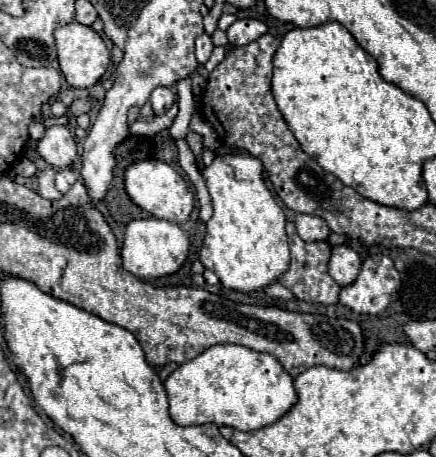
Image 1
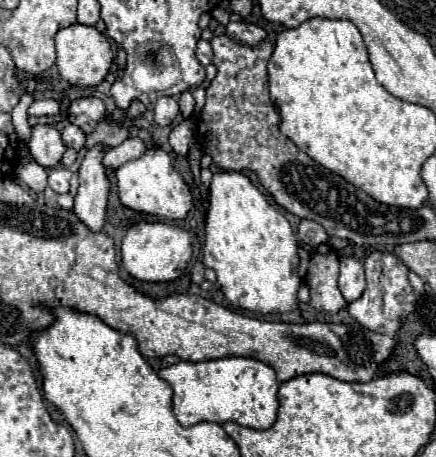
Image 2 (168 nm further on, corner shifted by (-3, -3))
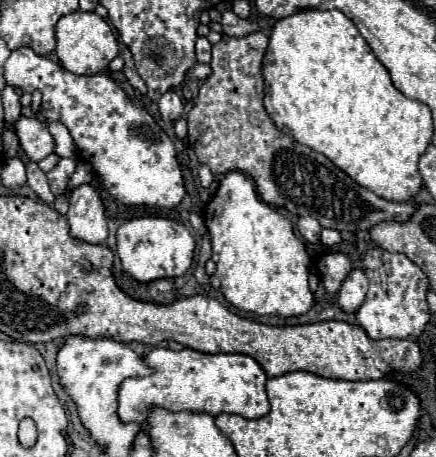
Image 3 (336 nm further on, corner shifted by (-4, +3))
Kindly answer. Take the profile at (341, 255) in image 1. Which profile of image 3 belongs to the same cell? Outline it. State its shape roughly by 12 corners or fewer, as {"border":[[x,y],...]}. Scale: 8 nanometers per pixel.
{"border":[[353,268],[343,280],[339,296],[341,310],[355,314],[365,300],[365,272]]}

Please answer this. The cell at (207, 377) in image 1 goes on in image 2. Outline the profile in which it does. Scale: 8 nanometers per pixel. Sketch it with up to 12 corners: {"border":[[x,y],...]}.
{"border":[[262,360],[178,362],[158,376],[182,426],[266,430],[280,382]]}

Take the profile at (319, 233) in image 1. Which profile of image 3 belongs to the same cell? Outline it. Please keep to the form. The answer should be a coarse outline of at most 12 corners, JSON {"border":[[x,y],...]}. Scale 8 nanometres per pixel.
{"border":[[299,218],[297,230],[305,242],[319,242],[321,226],[315,218]]}

